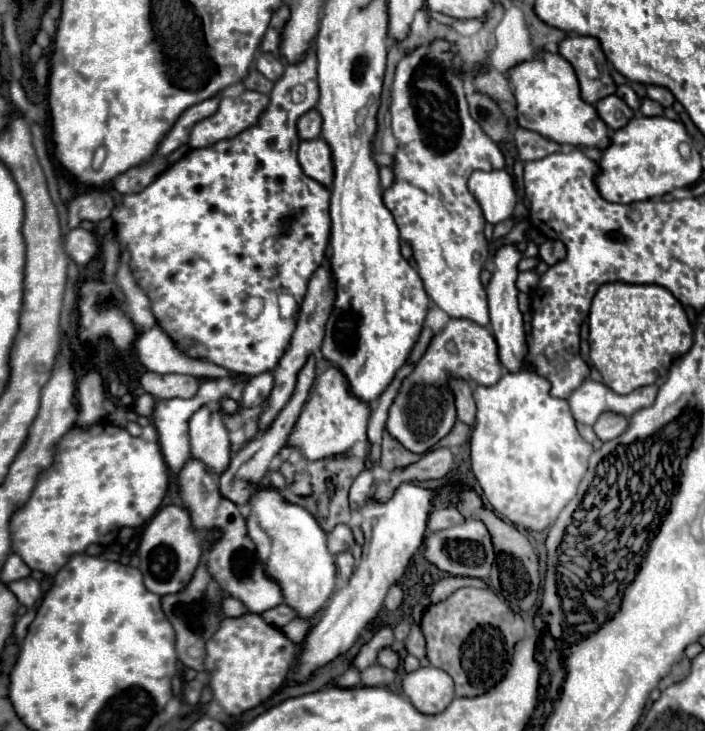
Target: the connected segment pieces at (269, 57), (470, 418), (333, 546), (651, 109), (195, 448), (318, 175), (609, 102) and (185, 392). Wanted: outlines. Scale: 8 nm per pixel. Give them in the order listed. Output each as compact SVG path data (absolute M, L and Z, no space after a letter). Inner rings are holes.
M262 52L258 58L256 58L256 68L268 78L268 80L280 80L280 76L284 74L284 60L274 56L274 54L266 54Z
M452 378L452 390L456 396L456 412L458 420L464 424L474 424L476 420L476 402L472 396L472 388L460 378Z
M338 524L332 532L328 532L328 550L332 554L346 552L354 546L354 536L352 530L346 524Z
M642 98L640 100L640 114L644 116L662 116L662 106L650 98Z
M202 406L192 418L190 418L190 452L192 458L200 460L206 464L206 470L212 474L222 474L228 464L230 464L230 440L228 440L228 430L222 422L222 416L214 406Z
M322 138L314 140L300 140L298 146L298 160L310 178L330 188L332 184L332 154L328 150L328 144Z
M616 94L596 102L596 110L598 110L600 118L608 124L610 130L624 128L630 122L630 118L634 116L634 110L622 98L618 98Z
M146 372L140 384L154 398L164 400L164 398L192 398L198 392L200 384L206 380L220 380L220 378L196 378L196 376L186 376L186 374Z

